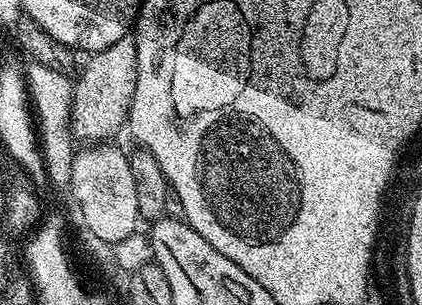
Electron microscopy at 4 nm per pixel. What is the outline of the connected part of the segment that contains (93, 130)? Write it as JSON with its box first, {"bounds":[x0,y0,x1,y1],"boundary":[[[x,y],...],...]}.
{"bounds":[71,33,138,145],"boundary":[[[127,33],[120,37],[120,41],[108,45],[108,49],[100,49],[89,56],[90,59],[77,72],[77,77],[73,80],[74,96],[72,97],[71,121],[73,123],[73,138],[86,145],[97,145],[113,140],[113,135],[118,130],[123,130],[130,114],[132,97],[136,93],[136,73],[138,72],[138,54],[136,53],[136,41],[133,34]]]}

